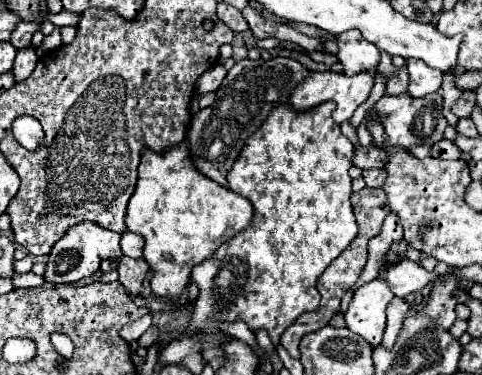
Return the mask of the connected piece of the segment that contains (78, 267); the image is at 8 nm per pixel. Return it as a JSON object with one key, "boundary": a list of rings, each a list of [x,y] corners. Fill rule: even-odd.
{"boundary":[[[81,222],[73,228],[69,228],[67,236],[63,236],[53,246],[45,274],[43,274],[43,280],[51,282],[51,284],[75,284],[83,278],[93,276],[99,270],[101,260],[105,260],[105,258],[119,260],[123,256],[121,248],[119,248],[119,240],[121,240],[119,234],[107,232],[105,228],[99,228],[97,224],[91,224],[91,222]]]}

